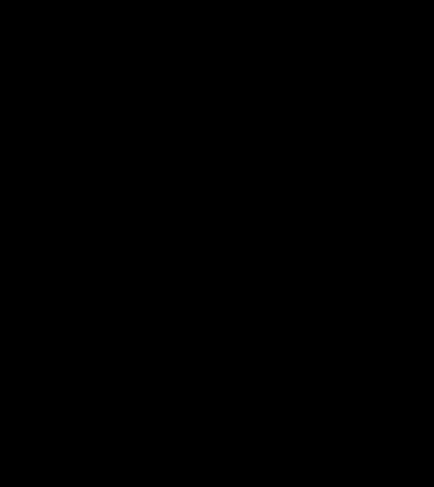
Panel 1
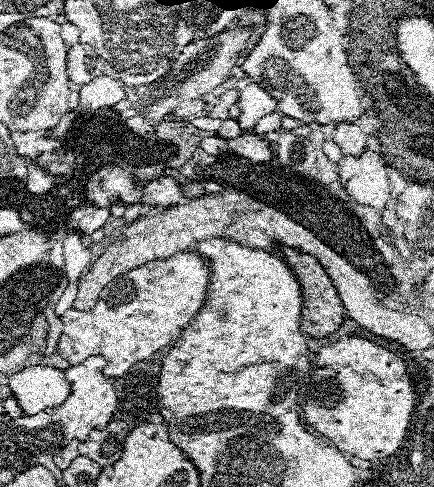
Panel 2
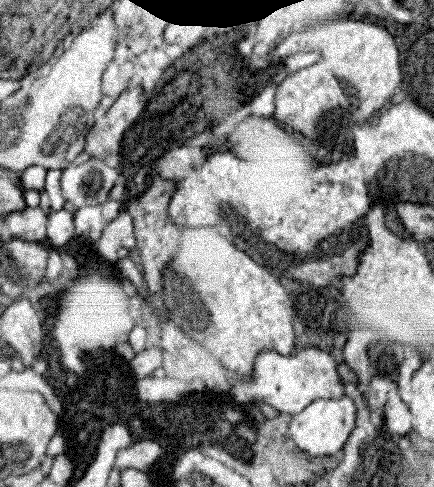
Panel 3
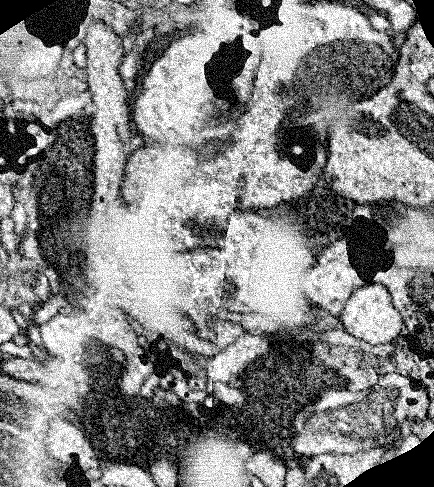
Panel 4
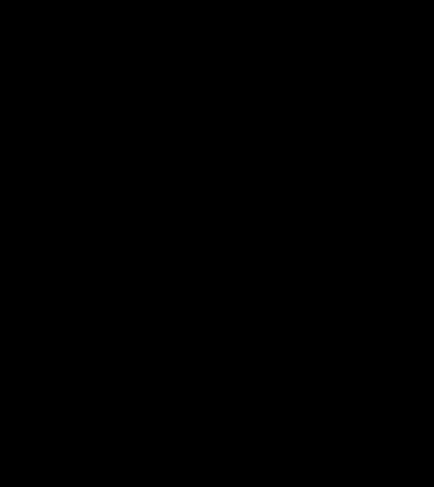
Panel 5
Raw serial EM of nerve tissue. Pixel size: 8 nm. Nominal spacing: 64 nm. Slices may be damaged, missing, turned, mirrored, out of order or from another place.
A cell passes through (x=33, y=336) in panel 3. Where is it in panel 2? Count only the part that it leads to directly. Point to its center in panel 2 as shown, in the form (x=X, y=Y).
(x=105, y=91)

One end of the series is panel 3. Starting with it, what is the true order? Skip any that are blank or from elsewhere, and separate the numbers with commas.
3, 4, 2

